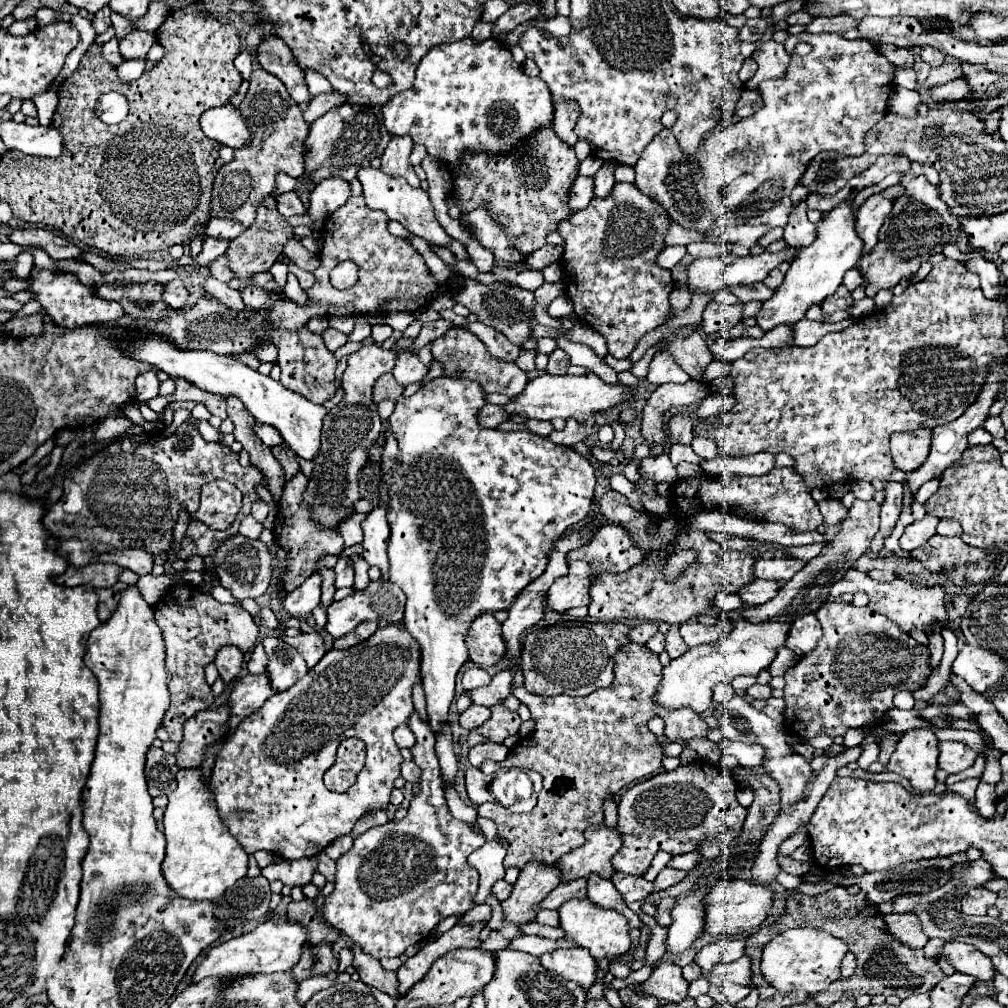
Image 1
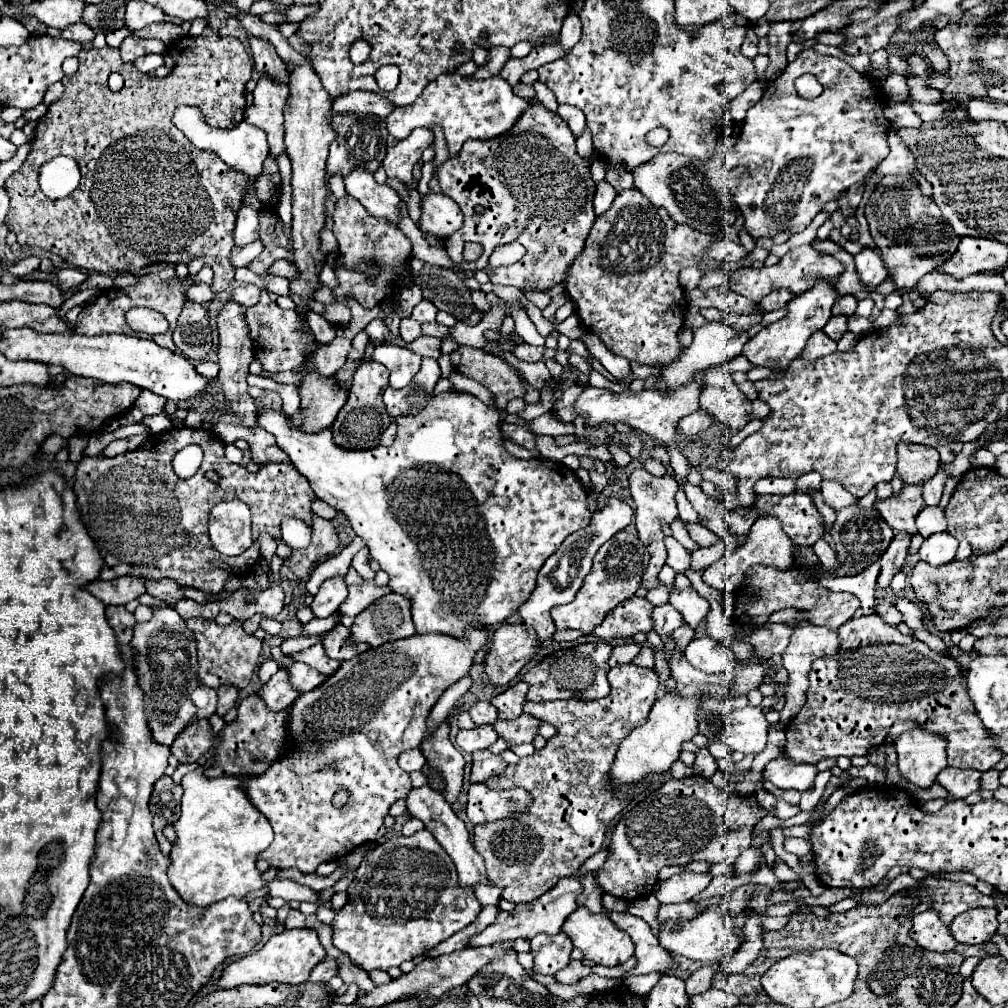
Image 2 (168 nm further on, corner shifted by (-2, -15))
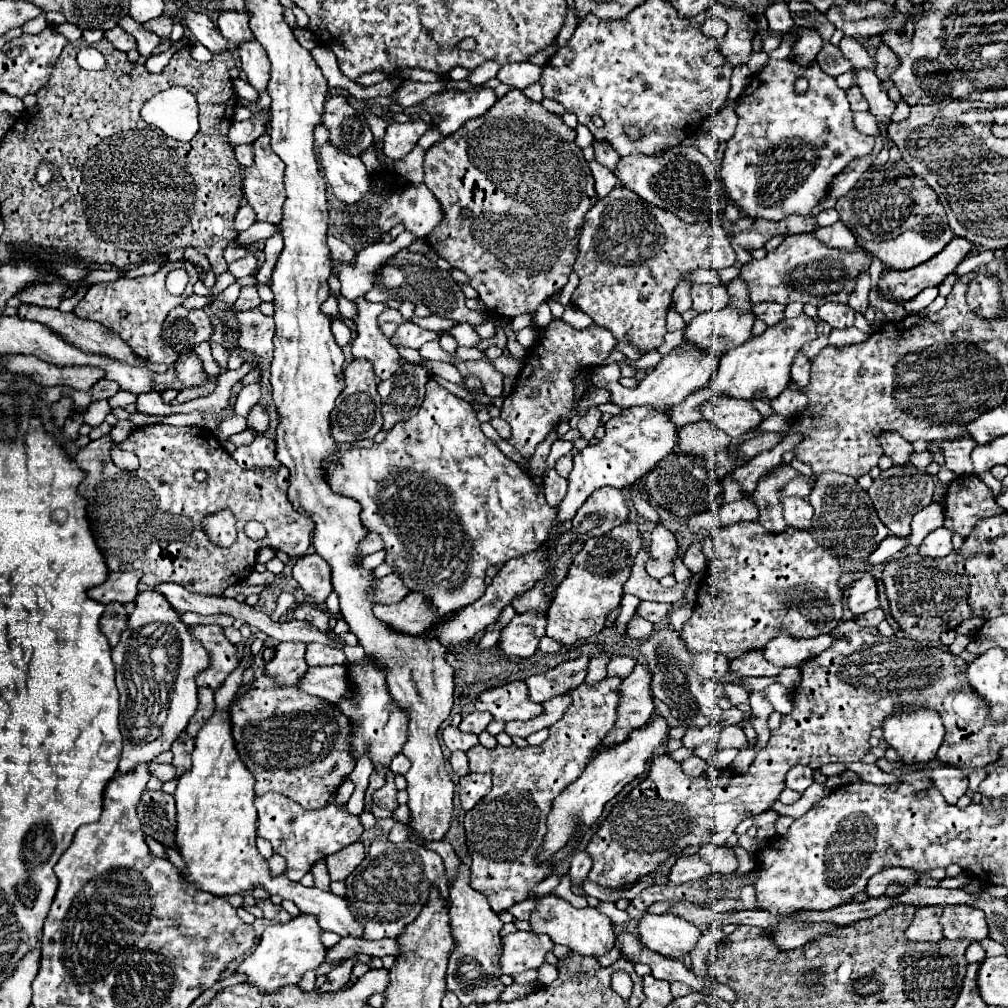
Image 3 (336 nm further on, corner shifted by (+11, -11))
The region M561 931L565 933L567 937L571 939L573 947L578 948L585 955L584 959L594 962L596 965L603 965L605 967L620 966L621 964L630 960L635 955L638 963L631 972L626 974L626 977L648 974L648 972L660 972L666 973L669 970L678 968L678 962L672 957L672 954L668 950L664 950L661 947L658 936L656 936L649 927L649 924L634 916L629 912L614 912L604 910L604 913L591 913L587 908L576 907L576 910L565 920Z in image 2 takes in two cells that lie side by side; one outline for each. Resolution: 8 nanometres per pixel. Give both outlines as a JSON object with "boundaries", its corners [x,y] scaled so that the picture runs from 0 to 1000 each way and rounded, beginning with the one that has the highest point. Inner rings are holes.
{"boundaries":[[[[578,899],[571,900],[571,903],[561,913],[557,924],[566,932],[568,939],[578,944],[580,952],[591,957],[615,958],[629,947],[629,937],[624,928],[608,918],[600,906],[586,906]]],[[[599,903],[606,916],[614,923],[618,923],[629,937],[629,947],[633,955],[621,969],[643,966],[643,964],[661,965],[673,960],[673,954],[663,942],[656,939],[653,929],[644,920],[644,917],[624,905],[609,905]]]]}

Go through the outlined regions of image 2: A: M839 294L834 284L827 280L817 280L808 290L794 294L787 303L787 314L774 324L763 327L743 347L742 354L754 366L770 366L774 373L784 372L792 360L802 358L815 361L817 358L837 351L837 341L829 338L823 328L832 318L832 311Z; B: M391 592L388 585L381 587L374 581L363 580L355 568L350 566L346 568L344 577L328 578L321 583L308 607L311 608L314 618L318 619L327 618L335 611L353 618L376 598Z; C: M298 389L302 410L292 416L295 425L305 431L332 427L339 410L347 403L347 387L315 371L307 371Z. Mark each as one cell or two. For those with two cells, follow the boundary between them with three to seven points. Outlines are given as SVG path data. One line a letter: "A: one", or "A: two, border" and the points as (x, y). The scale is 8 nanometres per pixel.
A: two, border (822, 329), (816, 330), (808, 338), (801, 352), (802, 354)
B: two, border (344, 577), (343, 580), (347, 594), (338, 605), (338, 610)
C: one

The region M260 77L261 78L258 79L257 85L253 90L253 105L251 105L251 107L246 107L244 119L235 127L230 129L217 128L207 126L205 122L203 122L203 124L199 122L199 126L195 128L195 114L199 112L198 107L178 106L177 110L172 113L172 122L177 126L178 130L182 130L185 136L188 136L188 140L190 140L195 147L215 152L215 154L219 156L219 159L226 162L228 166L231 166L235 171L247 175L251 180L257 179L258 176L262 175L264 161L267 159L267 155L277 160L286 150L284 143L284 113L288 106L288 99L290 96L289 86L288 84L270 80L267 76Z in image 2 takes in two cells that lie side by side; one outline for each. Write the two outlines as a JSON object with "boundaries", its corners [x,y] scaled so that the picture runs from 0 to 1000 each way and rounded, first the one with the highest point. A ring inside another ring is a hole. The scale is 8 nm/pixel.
{"boundaries":[[[[258,75],[251,89],[252,100],[243,108],[243,121],[263,130],[266,155],[275,159],[284,146],[282,142],[282,112],[286,105],[287,85]]],[[[177,105],[176,109],[171,112],[171,121],[176,125],[177,129],[181,129],[184,135],[187,135],[187,139],[193,146],[213,151],[217,158],[224,161],[233,170],[245,174],[249,179],[255,178],[256,175],[260,174],[262,160],[267,152],[263,130],[243,121],[242,118],[228,128],[205,125],[203,121],[201,123],[197,121],[197,125],[193,127],[193,113],[195,111],[197,111],[196,106]]]]}

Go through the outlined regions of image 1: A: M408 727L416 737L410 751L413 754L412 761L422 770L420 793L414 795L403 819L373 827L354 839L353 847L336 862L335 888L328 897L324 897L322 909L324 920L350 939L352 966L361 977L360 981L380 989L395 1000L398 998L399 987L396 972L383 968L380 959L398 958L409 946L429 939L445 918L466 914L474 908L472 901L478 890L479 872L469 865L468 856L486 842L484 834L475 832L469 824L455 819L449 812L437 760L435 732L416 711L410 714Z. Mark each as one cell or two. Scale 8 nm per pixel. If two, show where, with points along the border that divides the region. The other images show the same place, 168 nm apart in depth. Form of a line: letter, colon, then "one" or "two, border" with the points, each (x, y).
A: two, border (350, 940), (354, 940), (364, 952), (379, 960)

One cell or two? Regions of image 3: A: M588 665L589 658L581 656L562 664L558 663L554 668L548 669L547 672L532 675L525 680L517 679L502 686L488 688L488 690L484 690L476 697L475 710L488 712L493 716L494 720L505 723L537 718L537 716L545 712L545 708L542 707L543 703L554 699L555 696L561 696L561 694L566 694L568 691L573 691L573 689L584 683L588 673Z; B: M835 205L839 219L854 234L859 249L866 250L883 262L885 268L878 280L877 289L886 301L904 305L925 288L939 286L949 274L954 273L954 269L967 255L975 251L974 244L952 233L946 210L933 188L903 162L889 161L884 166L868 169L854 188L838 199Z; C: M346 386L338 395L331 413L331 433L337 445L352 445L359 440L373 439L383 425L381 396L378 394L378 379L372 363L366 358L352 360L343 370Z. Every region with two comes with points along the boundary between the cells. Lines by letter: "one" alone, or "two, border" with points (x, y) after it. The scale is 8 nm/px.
A: two, border (524, 680), (529, 691), (529, 697), (541, 704)
B: two, border (955, 236), (936, 255), (914, 267), (905, 270), (885, 267)
C: one

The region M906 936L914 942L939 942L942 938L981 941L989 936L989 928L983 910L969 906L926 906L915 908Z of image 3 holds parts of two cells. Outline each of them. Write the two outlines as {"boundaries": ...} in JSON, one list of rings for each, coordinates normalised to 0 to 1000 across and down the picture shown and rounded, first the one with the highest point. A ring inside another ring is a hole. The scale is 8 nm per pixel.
{"boundaries":[[[[919,899],[908,901],[908,909],[899,923],[901,933],[907,935],[932,935],[937,931],[933,918],[936,900]]],[[[961,899],[936,900],[933,918],[936,921],[937,931],[942,933],[973,934],[981,929],[979,912],[975,903]]]]}

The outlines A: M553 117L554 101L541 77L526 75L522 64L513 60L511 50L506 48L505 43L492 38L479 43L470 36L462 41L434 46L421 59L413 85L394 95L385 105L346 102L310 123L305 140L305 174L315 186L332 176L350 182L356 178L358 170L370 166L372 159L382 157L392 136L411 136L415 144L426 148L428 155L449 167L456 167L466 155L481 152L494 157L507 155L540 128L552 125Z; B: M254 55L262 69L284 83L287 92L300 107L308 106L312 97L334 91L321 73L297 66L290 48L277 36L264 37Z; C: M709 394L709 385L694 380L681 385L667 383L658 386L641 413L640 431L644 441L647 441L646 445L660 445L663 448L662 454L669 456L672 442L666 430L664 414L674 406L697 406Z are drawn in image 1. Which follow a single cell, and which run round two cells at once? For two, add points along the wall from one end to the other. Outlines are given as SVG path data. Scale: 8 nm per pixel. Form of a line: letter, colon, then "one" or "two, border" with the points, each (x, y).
A: two, border (382, 106), (383, 124), (392, 135)
B: two, border (304, 70), (306, 87), (312, 96)
C: one

